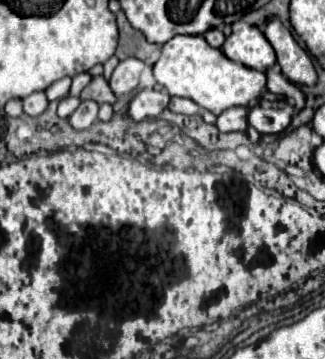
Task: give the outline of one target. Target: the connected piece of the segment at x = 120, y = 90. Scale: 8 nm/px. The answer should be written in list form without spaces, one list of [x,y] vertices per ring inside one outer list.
[[[138,58],[122,60],[116,66],[116,70],[114,70],[112,78],[110,78],[110,86],[112,86],[114,94],[122,96],[126,92],[134,92],[138,88],[138,84],[140,84],[142,70],[144,70],[144,62],[142,60],[138,60]]]

